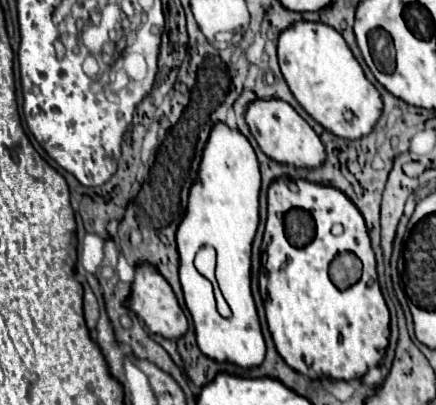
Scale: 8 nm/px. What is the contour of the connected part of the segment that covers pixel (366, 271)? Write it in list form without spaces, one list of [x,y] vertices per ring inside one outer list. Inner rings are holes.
[[[296,179],[296,183],[300,189],[298,193],[268,191],[268,221],[262,239],[262,269],[258,280],[260,295],[266,307],[266,317],[270,323],[270,333],[274,337],[278,353],[292,369],[312,379],[332,377],[350,381],[362,377],[370,367],[378,365],[388,347],[390,313],[378,285],[374,251],[370,247],[364,217],[342,191],[330,185],[310,183],[304,179]],[[290,209],[296,211],[292,217]],[[340,251],[352,251],[364,263],[360,281],[344,291],[340,291],[328,277],[328,265]]]

